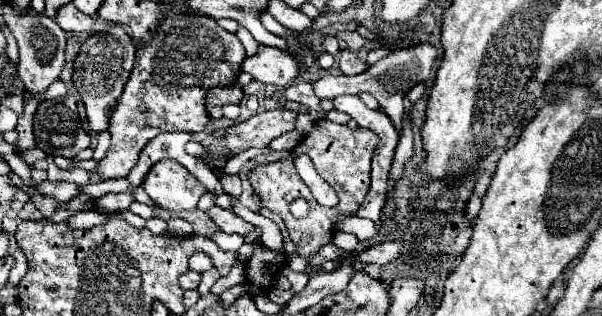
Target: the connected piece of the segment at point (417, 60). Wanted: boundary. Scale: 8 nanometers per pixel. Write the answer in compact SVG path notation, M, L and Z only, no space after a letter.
M417 44L417 46L411 46L411 48L405 48L405 50L395 50L391 52L387 58L381 58L377 64L373 64L367 72L363 74L357 74L357 76L323 76L319 78L315 84L313 84L313 90L319 98L337 98L341 94L361 94L361 92L369 92L373 94L381 108L385 110L385 114L391 118L397 134L401 136L401 120L403 120L403 98L405 94L425 82L431 74L431 68L433 64L439 60L439 52L435 46L431 44Z

